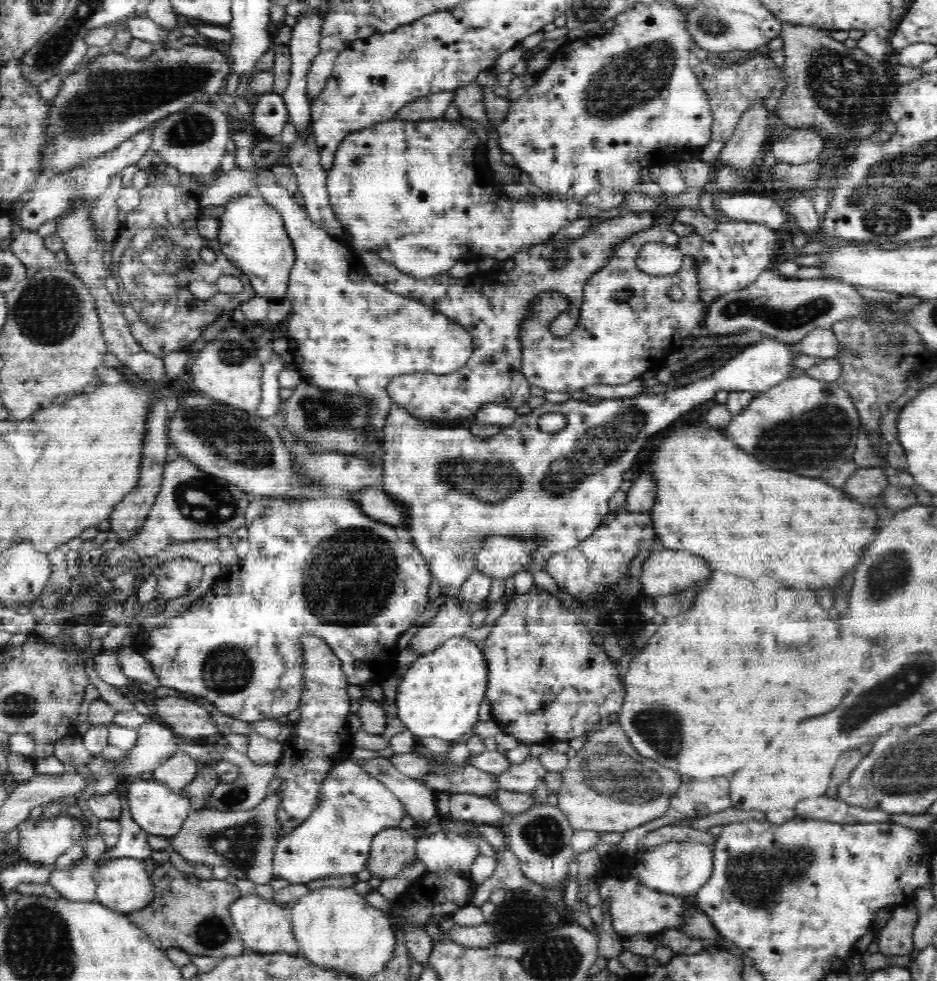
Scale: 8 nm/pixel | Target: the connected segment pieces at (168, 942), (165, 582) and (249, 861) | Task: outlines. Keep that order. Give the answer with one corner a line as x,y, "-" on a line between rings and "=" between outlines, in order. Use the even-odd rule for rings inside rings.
170,862
156,866
154,872
150,874
150,878
154,885
154,900
144,909
126,913
126,918
142,929
155,947
163,951
178,947
189,955
209,956
216,960
241,956
245,947
229,911
230,905
241,896
240,890
235,884
218,879
202,880
194,873
185,875
176,870
=
173,558
159,564
153,575
158,581
156,600
171,601
186,596
202,580
204,565
189,558
=
270,794
256,808
224,812
212,808
193,811
184,821
182,828
170,837
173,845
169,852
178,852
193,866
218,866
228,868
228,873
237,879
246,878
255,884
268,884
273,874
273,854
278,844
278,808
280,796

